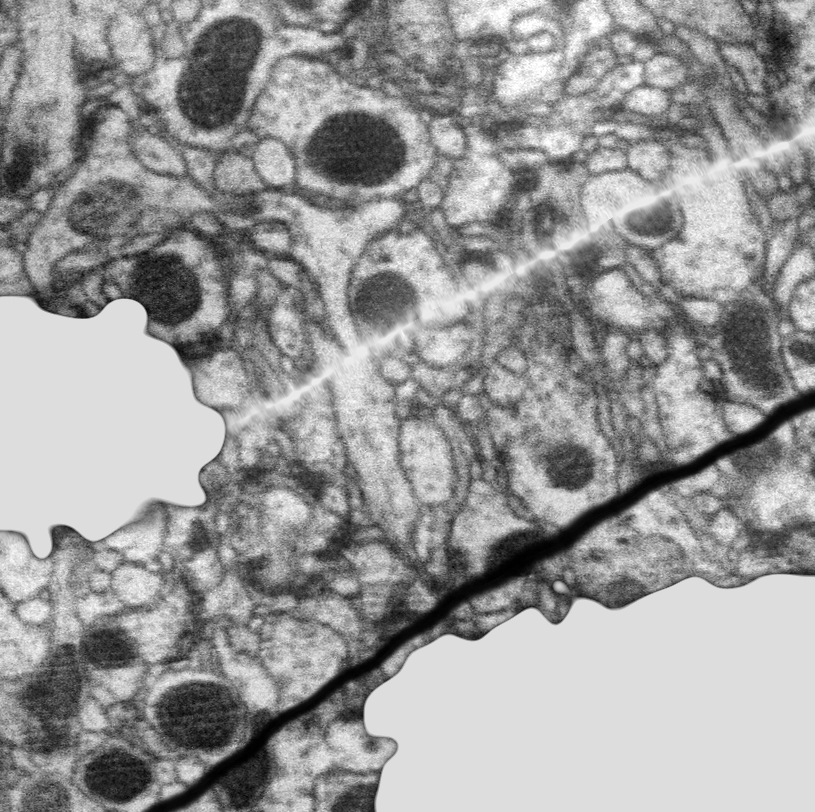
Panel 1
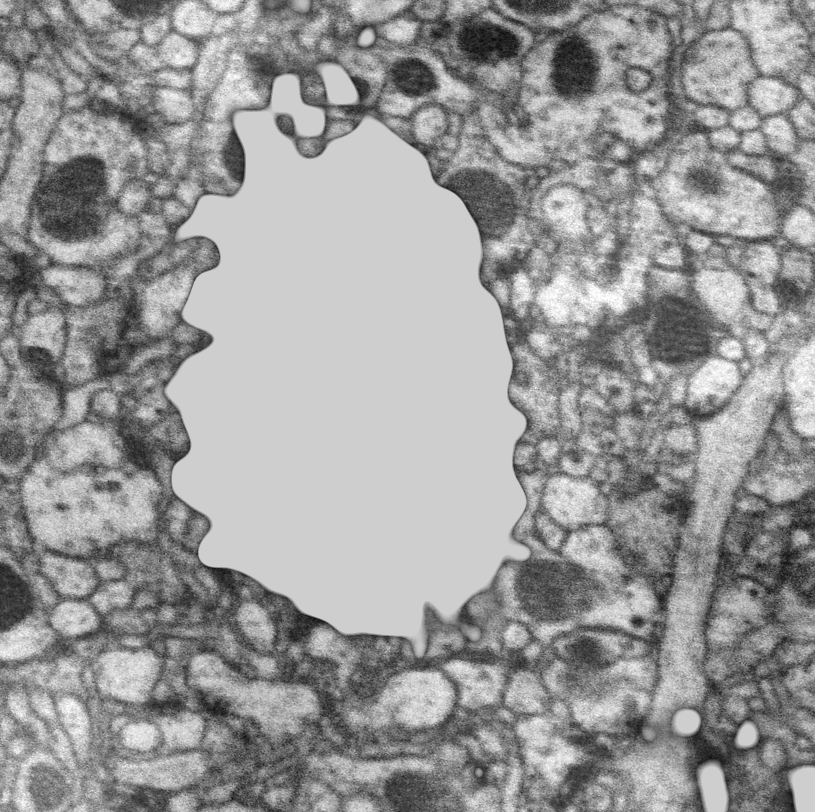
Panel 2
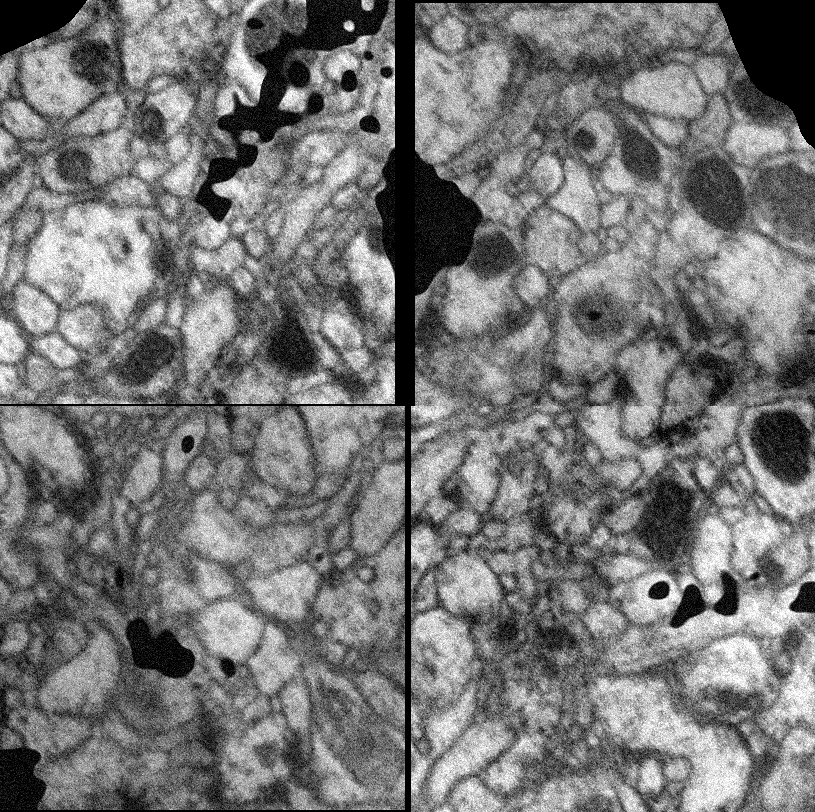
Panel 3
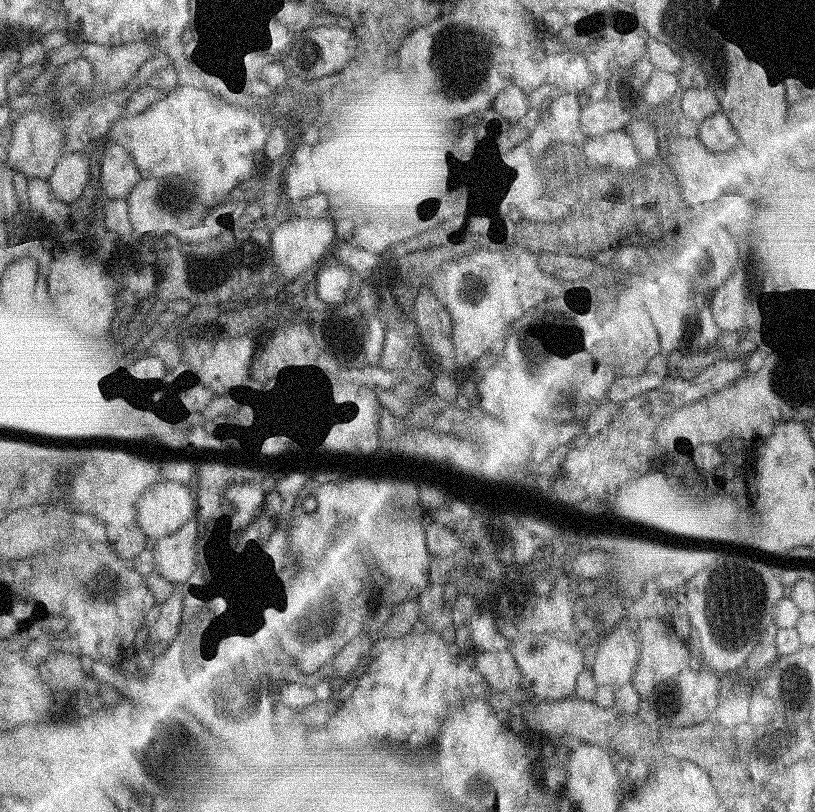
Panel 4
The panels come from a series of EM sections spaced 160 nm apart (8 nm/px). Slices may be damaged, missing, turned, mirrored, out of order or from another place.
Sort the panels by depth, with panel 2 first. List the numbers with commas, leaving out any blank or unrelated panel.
2, 3, 4, 1

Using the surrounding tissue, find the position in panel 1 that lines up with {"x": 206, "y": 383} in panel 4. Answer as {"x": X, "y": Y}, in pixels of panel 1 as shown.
{"x": 451, "y": 209}

